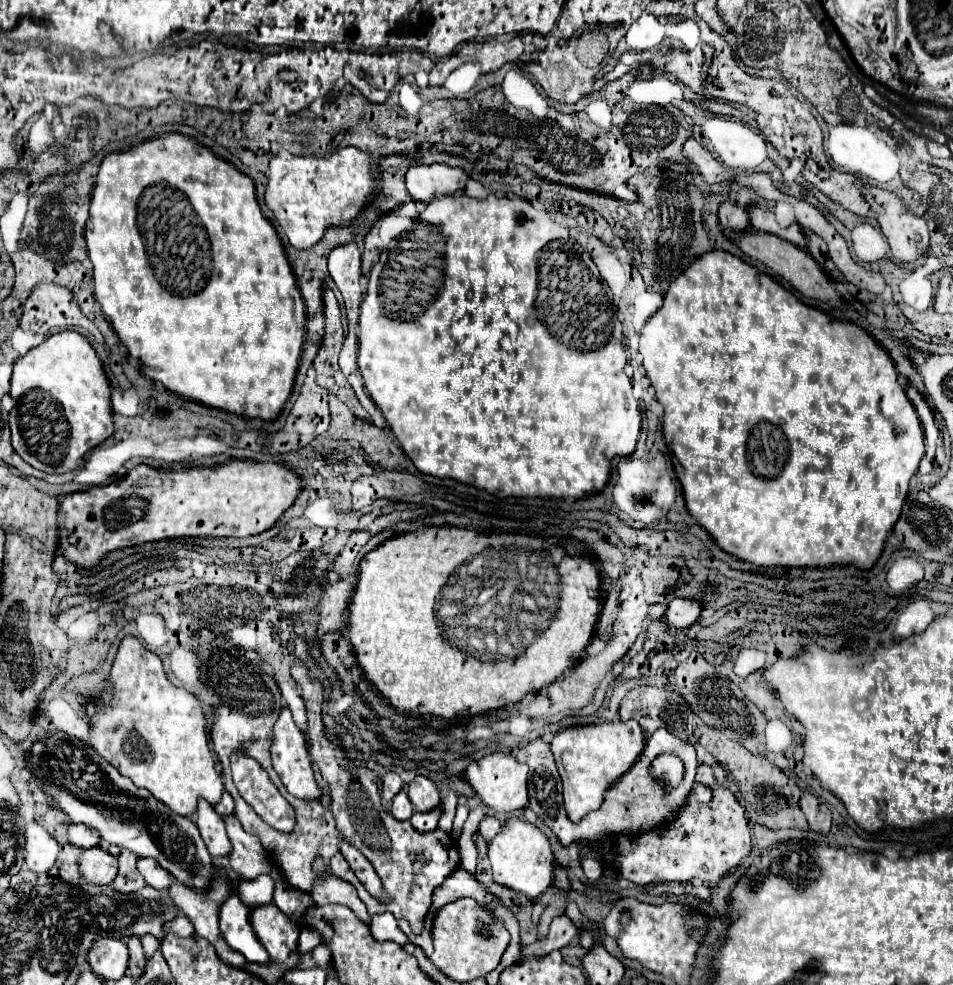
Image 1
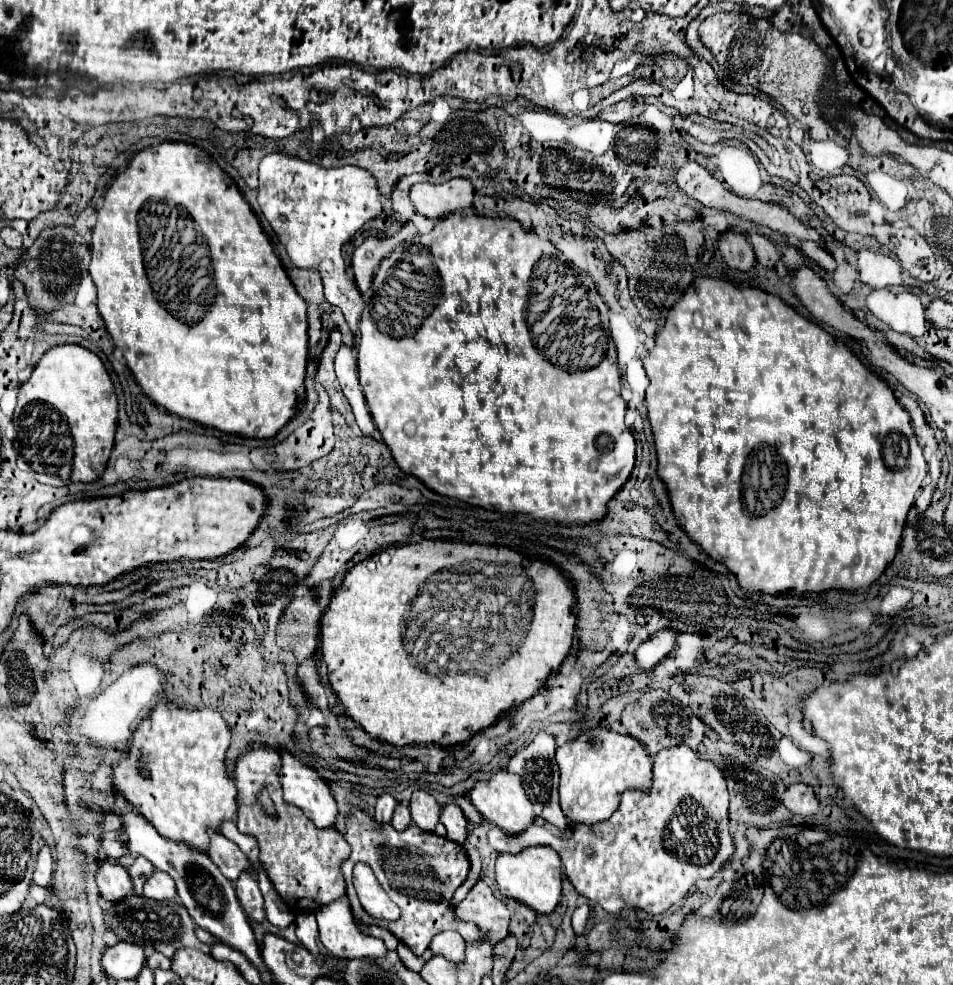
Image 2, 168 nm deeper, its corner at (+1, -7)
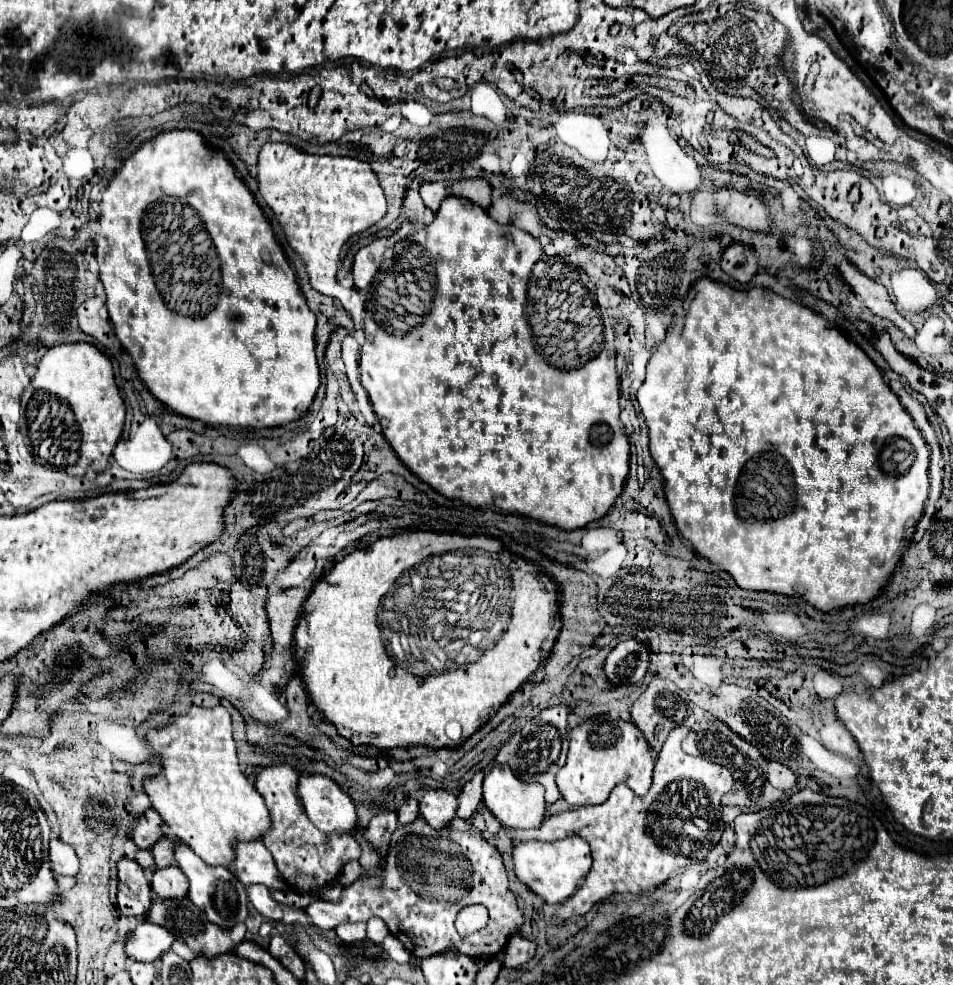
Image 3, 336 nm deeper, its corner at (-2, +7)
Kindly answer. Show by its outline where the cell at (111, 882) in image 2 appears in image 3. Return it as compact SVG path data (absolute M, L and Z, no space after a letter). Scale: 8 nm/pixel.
M122 858L118 862L118 906L124 916L142 918L150 910L152 888L136 860Z

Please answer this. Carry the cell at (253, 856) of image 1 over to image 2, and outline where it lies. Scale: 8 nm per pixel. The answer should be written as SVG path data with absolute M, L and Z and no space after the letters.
M245 872L243 876L239 876L239 880L235 882L235 888L237 888L237 898L241 900L241 906L245 908L245 912L253 920L259 920L259 922L265 920L264 899L261 896L257 880L253 878L253 874Z

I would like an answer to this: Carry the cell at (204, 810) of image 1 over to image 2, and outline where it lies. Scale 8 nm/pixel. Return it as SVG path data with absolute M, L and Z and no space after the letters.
M209 832L209 840L211 842L207 848L207 856L219 866L223 876L227 876L229 880L237 880L243 870L253 872L253 864L249 862L249 858L229 838L219 832Z

